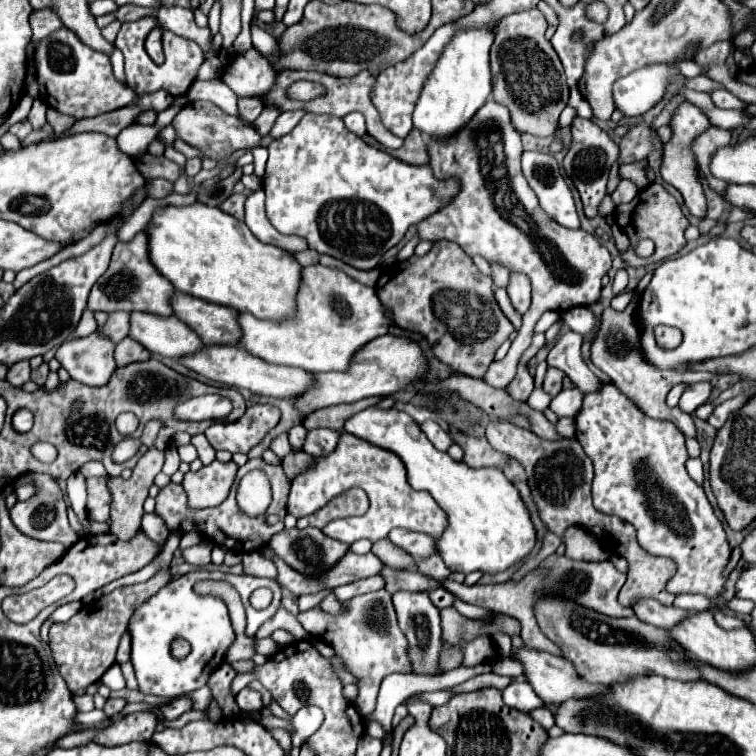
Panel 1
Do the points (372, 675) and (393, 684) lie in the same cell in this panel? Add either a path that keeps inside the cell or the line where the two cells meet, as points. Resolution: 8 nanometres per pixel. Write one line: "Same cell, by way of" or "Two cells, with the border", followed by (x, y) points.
Two cells, with the border (379, 692), (382, 681), (387, 676), (389, 676), (389, 674), (414, 673)

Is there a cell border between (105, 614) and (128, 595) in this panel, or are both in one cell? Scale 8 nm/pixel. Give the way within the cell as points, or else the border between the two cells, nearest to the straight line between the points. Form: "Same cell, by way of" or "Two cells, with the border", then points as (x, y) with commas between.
Same cell, by way of (121, 615)

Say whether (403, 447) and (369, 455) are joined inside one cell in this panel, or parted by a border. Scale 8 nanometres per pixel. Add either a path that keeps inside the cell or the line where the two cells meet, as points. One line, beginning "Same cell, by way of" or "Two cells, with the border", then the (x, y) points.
Two cells, with the border (344, 431), (357, 436), (357, 438), (361, 438), (361, 440), (370, 442), (373, 446), (384, 448), (396, 454), (405, 465), (407, 480), (412, 486)

